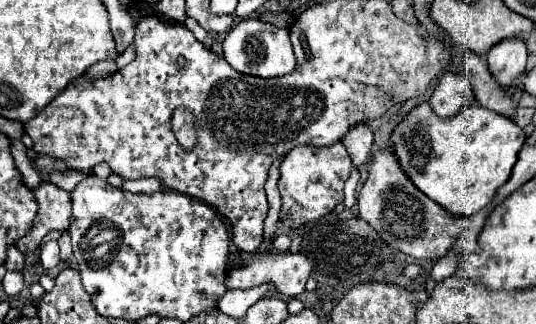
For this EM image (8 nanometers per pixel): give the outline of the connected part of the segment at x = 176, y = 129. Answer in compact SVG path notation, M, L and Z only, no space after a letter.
M180 106L173 111L173 133L175 133L179 145L183 145L185 151L191 151L197 145L195 115L191 113L191 109Z

